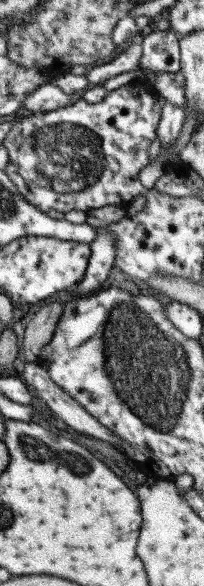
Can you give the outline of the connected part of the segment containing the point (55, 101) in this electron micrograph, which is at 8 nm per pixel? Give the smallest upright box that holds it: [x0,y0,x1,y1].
[22,83,76,112]

